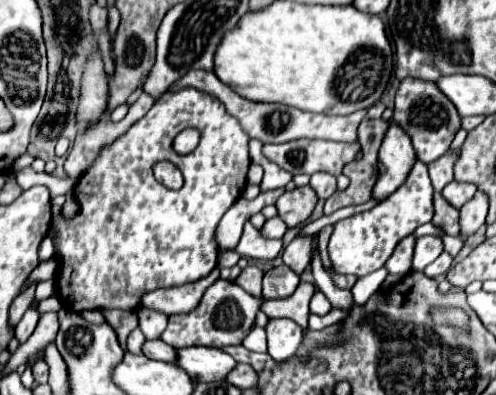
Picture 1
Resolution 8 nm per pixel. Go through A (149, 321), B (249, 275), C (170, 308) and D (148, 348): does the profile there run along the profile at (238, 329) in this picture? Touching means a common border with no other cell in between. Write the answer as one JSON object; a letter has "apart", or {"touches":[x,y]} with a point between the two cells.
{"A":{"touches":[165,327]},"B":{"touches":[246,290]},"C":{"touches":[197,303]},"D":{"touches":[168,344]}}

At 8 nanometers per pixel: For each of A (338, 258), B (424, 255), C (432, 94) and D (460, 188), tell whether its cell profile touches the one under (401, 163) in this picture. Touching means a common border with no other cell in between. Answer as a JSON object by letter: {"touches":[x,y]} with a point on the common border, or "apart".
{"A":{"touches":[401,185]},"B":"apart","C":{"touches":[407,136]},"D":"apart"}

